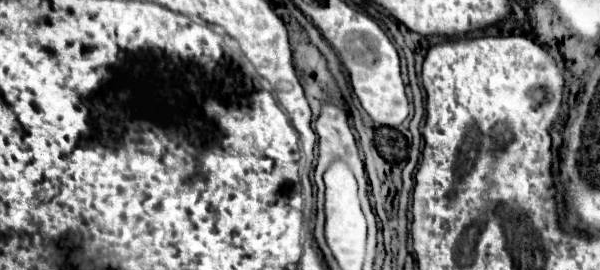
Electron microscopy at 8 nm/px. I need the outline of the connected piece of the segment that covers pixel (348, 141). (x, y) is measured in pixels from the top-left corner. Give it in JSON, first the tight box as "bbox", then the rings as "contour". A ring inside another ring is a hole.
{"bbox":[315,102,367,198],"contour":[[[321,102],[321,112],[317,118],[317,136],[319,136],[319,162],[315,168],[315,184],[319,186],[319,198],[323,194],[323,172],[335,158],[343,158],[355,172],[355,178],[367,178],[363,174],[363,160],[359,156],[353,132],[347,122],[347,114],[331,104]]]}

